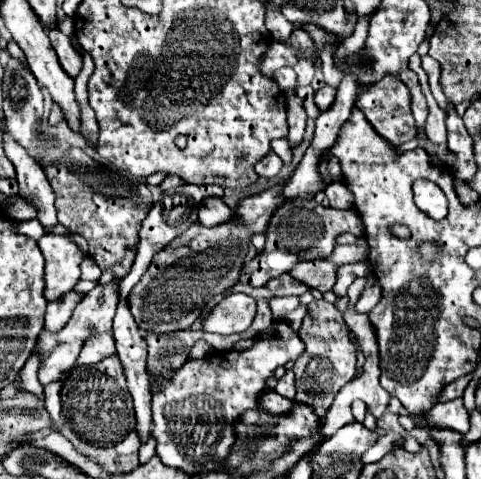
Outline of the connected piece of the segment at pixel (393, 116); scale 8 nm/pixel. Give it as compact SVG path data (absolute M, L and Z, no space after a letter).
M392 75L380 79L378 83L372 83L370 87L362 87L362 95L358 95L356 107L364 113L364 117L374 127L374 131L382 139L386 139L392 147L398 147L404 141L416 137L416 123L410 107L410 91L406 85L402 85L402 81L394 79Z

